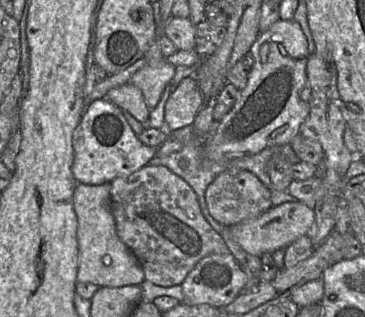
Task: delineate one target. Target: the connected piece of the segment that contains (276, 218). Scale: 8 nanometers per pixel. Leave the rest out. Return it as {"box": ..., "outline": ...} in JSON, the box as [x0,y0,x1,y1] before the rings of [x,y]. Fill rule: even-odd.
{"box":[230,201,314,257],"outline":[[[293,201],[271,206],[263,214],[230,226],[231,235],[248,253],[261,257],[264,253],[272,254],[280,248],[286,248],[304,235],[308,235],[314,223],[314,210],[306,204]]]}

